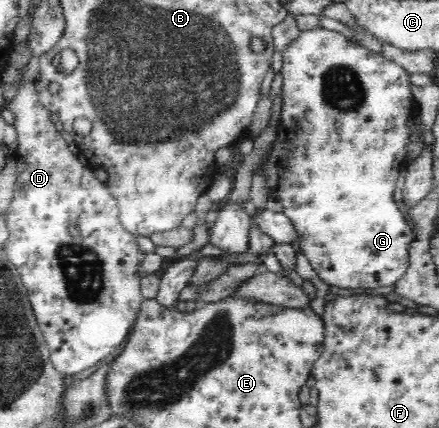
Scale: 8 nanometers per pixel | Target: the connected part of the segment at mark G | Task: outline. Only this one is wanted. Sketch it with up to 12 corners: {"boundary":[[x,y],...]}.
{"boundary":[[337,30],[282,53],[255,170],[333,289],[395,285],[410,74]]}

